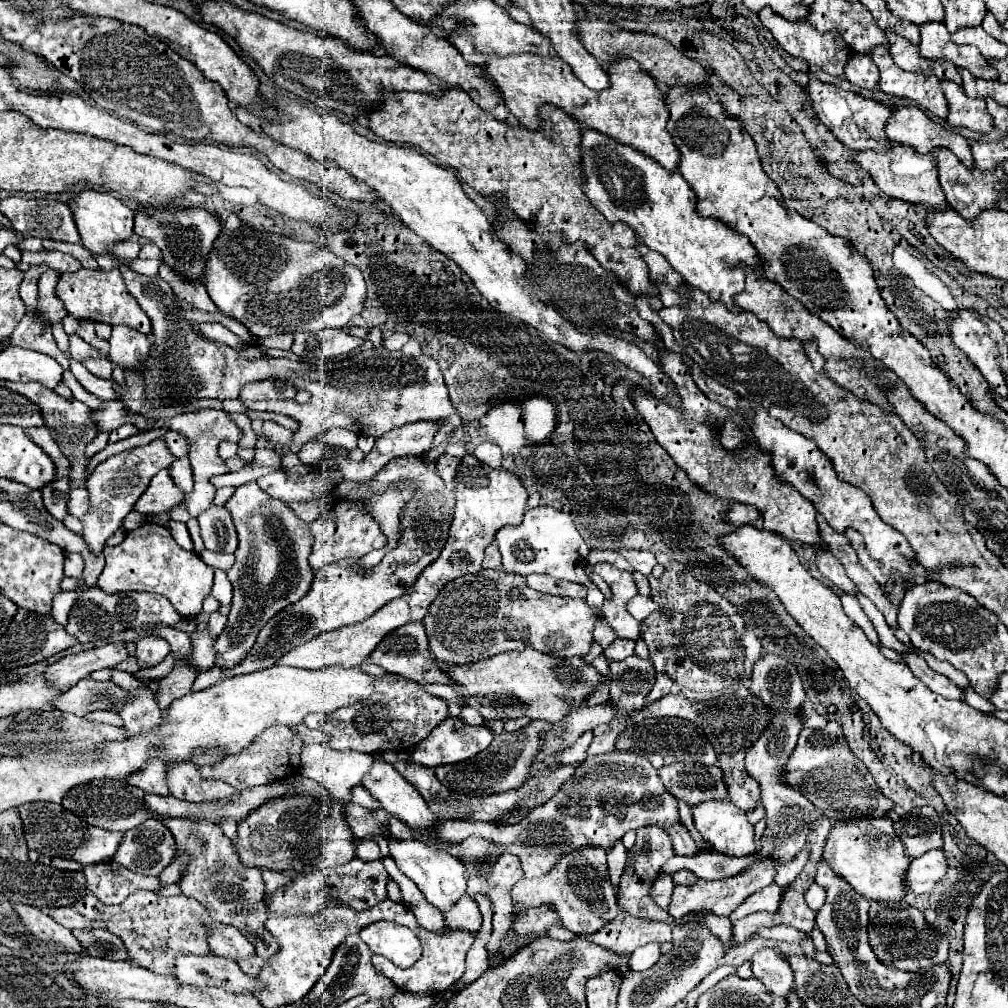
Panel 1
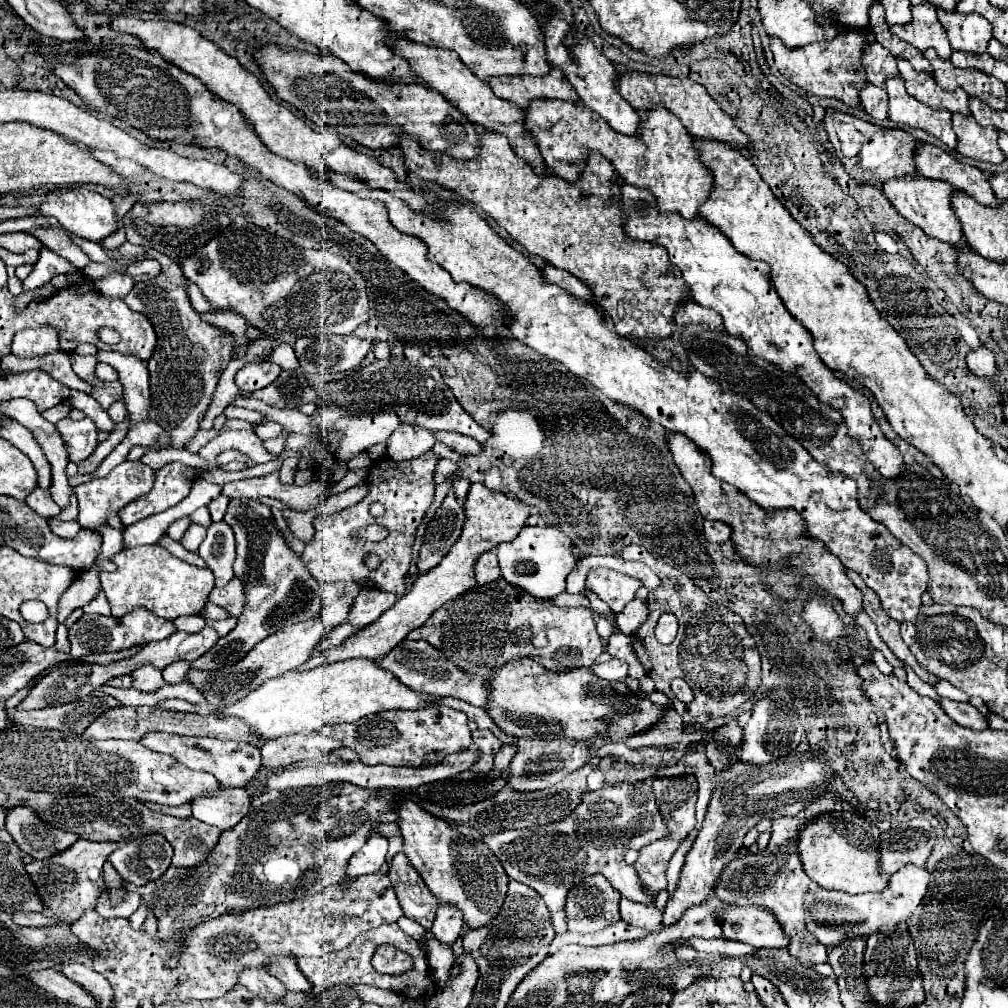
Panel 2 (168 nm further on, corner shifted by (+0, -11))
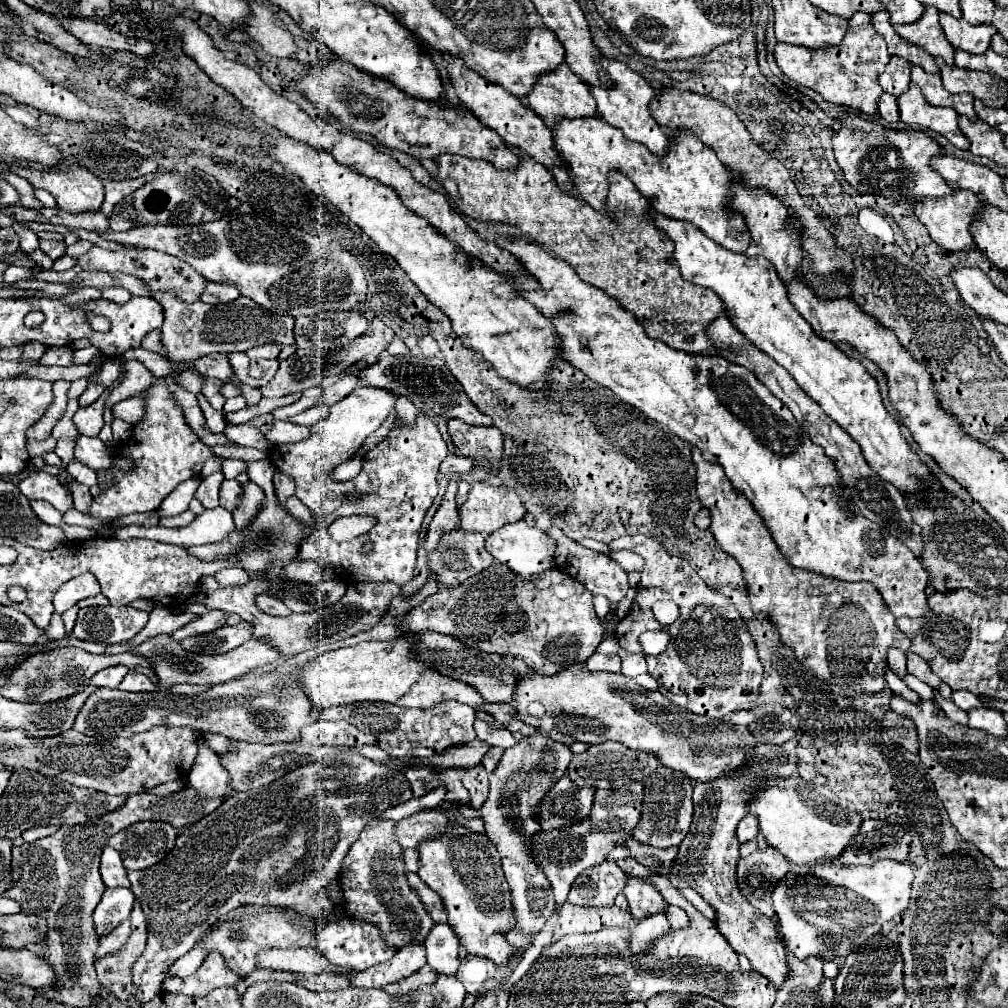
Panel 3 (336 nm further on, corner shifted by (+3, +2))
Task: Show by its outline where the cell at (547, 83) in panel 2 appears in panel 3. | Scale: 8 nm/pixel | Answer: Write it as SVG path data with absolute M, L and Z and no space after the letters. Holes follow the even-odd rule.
M561 63L549 75L547 73L541 75L537 83L533 85L533 89L525 95L525 101L537 115L541 115L541 119L545 119L547 127L553 127L563 117L569 117L569 119L571 117L597 117L593 95L589 95L585 83L569 69L567 63Z

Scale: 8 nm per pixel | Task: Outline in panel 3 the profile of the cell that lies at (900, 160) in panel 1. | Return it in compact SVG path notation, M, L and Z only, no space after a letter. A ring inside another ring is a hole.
M953 187L953 193L951 195L919 199L919 201L913 201L913 207L915 207L917 219L927 227L929 235L933 237L933 241L937 245L941 245L943 249L947 249L947 251L961 251L961 249L975 247L973 237L969 233L969 223L973 219L975 209L981 207L981 199L973 191Z

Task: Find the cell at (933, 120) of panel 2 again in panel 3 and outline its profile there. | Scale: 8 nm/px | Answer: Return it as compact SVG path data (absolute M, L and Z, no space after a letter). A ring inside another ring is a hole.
M909 83L909 89L897 97L899 117L903 123L921 129L933 129L947 137L955 147L967 149L969 141L957 127L957 111L951 107L935 107L923 99L919 87Z

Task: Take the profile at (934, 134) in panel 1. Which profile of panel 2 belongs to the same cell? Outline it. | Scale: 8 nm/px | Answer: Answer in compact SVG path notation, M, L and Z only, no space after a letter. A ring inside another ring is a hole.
M922 144L914 156L916 168L920 176L930 180L944 180L950 182L954 188L966 192L976 202L984 206L1000 206L1002 202L996 200L992 186L988 182L988 174L980 172L978 168L956 160L952 154L946 154L942 148L932 144Z

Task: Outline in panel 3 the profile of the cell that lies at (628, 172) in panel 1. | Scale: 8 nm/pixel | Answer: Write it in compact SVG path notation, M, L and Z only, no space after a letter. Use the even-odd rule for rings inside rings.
M653 209L649 211L649 219L653 219L653 223L675 243L673 255L679 263L683 279L709 287L721 297L733 327L757 349L785 367L797 385L811 399L815 399L835 423L849 431L849 435L861 445L869 467L881 479L897 485L899 491L907 493L915 493L921 483L933 481L929 469L903 439L897 421L883 407L877 381L857 359L847 357L831 341L821 341L811 331L811 325L789 303L785 285L777 277L775 267L765 257L733 253L713 239L707 239L707 235L697 231L695 225L655 213Z

